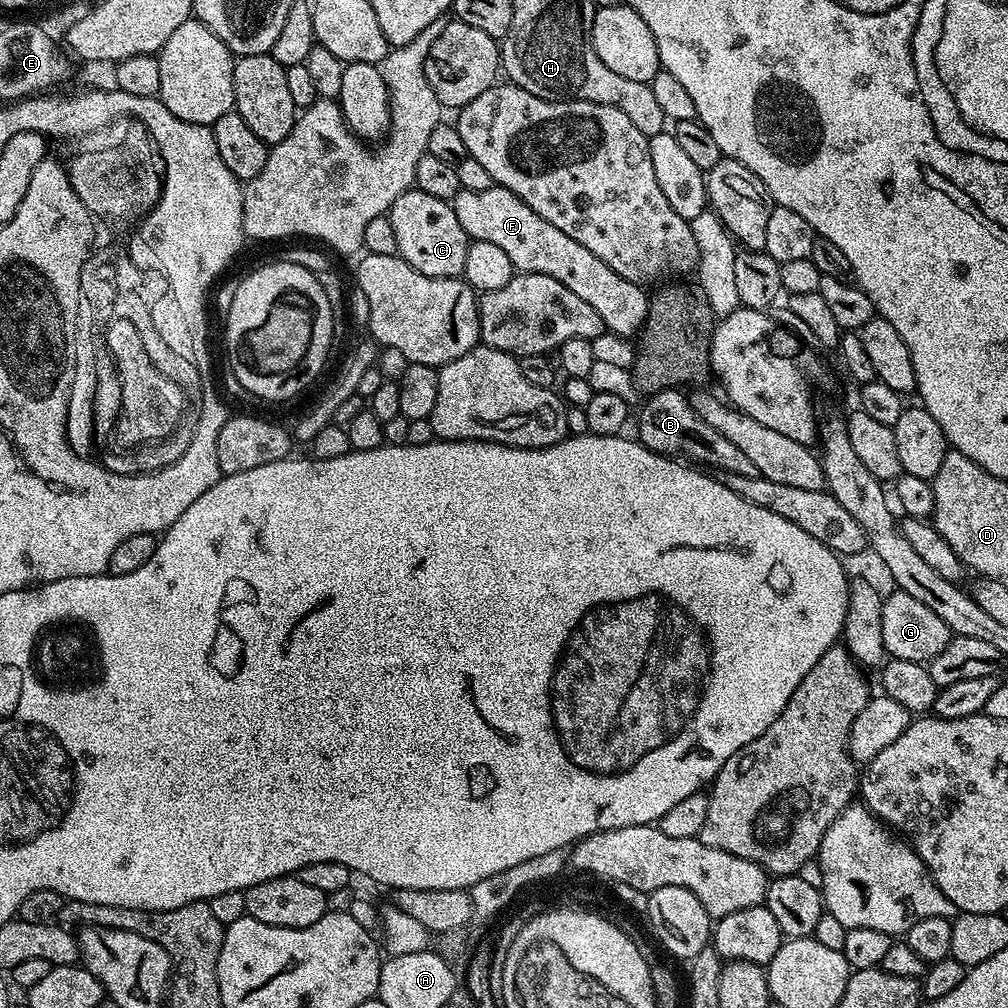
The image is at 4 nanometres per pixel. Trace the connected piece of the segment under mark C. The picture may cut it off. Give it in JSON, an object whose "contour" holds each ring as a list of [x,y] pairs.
{"contour":[[[413,186],[406,194],[402,194],[392,203],[390,215],[394,235],[398,238],[398,255],[410,266],[414,266],[414,270],[434,278],[463,277],[470,237],[462,230],[462,222],[458,222],[458,214],[454,214],[449,201],[434,198],[431,194],[426,194],[422,189]]]}

